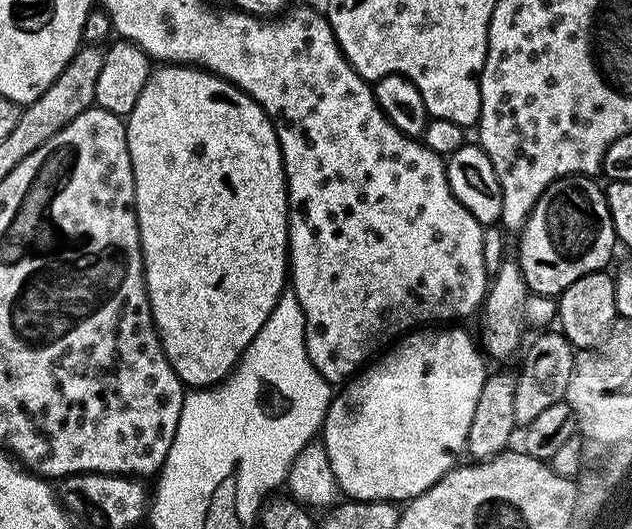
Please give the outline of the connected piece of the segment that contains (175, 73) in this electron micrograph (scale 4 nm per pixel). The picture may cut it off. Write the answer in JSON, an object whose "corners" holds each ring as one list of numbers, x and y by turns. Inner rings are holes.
{"corners":[[160,65,149,75,134,109,126,117,128,152,134,173,136,220,140,234,140,252,144,258,144,288,148,291,148,304,164,355,174,373,192,389,214,387,221,383,239,363,244,350,254,341,258,329,266,325,266,317,286,291,288,266,288,186,284,180,284,162,278,137,268,114,242,89,230,81,199,67,187,65]]}

